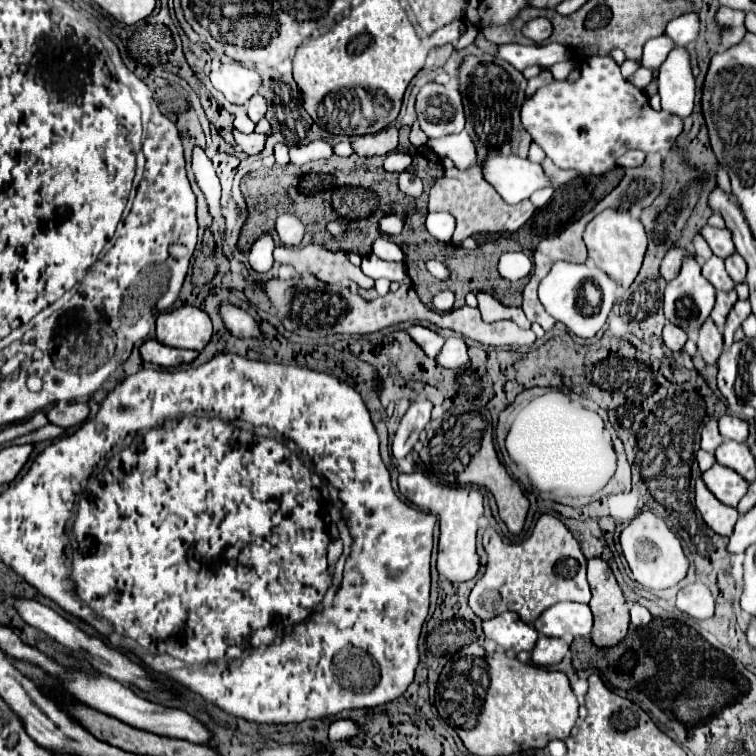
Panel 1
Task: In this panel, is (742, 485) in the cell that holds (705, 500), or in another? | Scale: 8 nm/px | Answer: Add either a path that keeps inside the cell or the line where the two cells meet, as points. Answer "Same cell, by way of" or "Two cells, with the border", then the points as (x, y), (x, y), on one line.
Two cells, with the border (700, 478), (704, 481), (706, 488), (722, 504), (737, 507)

